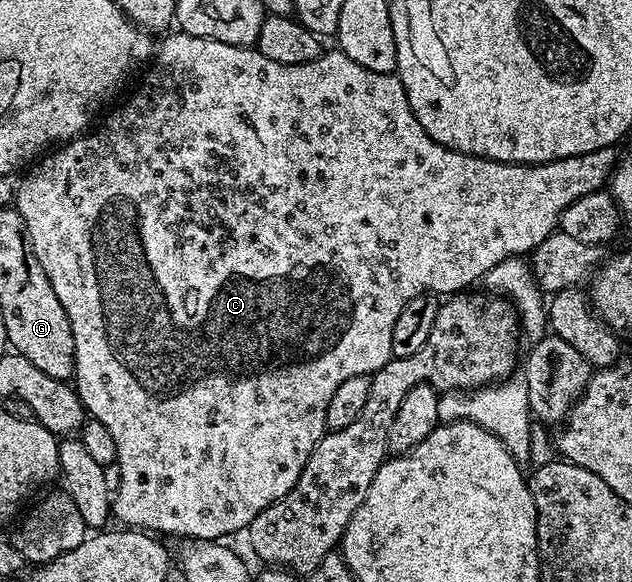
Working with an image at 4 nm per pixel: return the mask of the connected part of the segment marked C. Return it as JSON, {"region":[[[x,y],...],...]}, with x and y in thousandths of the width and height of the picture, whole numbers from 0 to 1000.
{"region":[[[275,53],[275,55],[271,55],[271,57],[269,57],[269,58],[267,58],[267,60],[263,60],[263,62],[269,62],[269,60],[271,60],[271,64],[263,64],[263,65],[259,65],[259,67],[258,67],[258,70],[256,70],[256,79],[253,79],[253,81],[252,81],[252,84],[250,84],[250,107],[247,107],[247,108],[245,108],[245,112],[244,112],[244,120],[241,120],[241,122],[239,122],[239,125],[237,125],[237,127],[234,127],[234,129],[233,129],[233,132],[231,132],[231,141],[228,141],[228,143],[226,143],[226,146],[225,146],[225,148],[222,148],[222,149],[220,149],[220,153],[218,153],[218,155],[215,155],[215,156],[214,156],[214,160],[212,160],[212,162],[209,162],[209,163],[207,163],[207,167],[206,167],[206,175],[203,175],[203,177],[201,177],[201,180],[199,180],[199,182],[196,182],[196,184],[195,184],[195,187],[187,187],[187,189],[184,189],[184,191],[182,191],[182,194],[180,194],[180,196],[177,196],[177,198],[176,198],[176,201],[174,201],[174,203],[171,203],[171,204],[169,204],[169,208],[168,208],[168,222],[161,222],[161,223],[158,223],[158,225],[157,225],[157,229],[149,229],[149,227],[144,227],[144,229],[142,229],[142,230],[141,230],[141,232],[131,232],[131,234],[127,234],[127,235],[123,235],[123,237],[119,237],[119,239],[117,239],[117,241],[114,241],[114,242],[111,242],[111,244],[106,244],[106,246],[104,246],[104,247],[100,247],[100,249],[98,249],[98,251],[97,251],[97,253],[92,253],[92,254],[87,254],[87,256],[85,256],[85,258],[84,258],[84,259],[79,259],[79,261],[74,261],[74,263],[73,263],[73,265],[71,265],[71,268],[68,268],[68,270],[66,270],[66,271],[65,271],[65,275],[62,275],[62,277],[60,277],[60,278],[59,278],[59,282],[55,282],[55,284],[54,284],[54,285],[52,285],[52,289],[49,289],[49,290],[47,290],[47,292],[46,292],[46,296],[43,296],[43,297],[41,297],[41,299],[40,299],[40,302],[41,302],[41,301],[43,301],[43,304],[41,304],[41,306],[38,306],[38,308],[36,308],[36,311],[35,311],[35,313],[32,313],[32,314],[30,314],[30,318],[28,318],[28,347],[25,347],[25,357],[27,357],[27,363],[28,363],[28,366],[30,366],[30,369],[33,369],[33,371],[35,371],[35,375],[36,375],[36,376],[38,376],[38,383],[40,383],[40,385],[41,385],[41,404],[43,404],[43,409],[44,409],[44,412],[46,412],[46,416],[47,416],[47,424],[49,424],[49,428],[52,428],[52,430],[54,430],[54,438],[55,438],[55,445],[57,445],[57,448],[59,448],[59,455],[60,455],[60,457],[62,457],[62,459],[63,459],[63,460],[66,460],[66,462],[68,462],[68,466],[70,466],[70,473],[76,473],[76,479],[78,479],[78,481],[79,481],[79,485],[81,485],[81,486],[82,486],[82,500],[89,500],[89,514],[95,514],[95,527],[101,527],[101,534],[103,534],[103,536],[104,536],[104,540],[106,540],[106,541],[108,541],[108,555],[109,555],[109,557],[111,557],[111,560],[112,560],[112,562],[114,562],[114,582],[116,582],[116,584],[117,584],[117,644],[116,644],[116,649],[114,649],[114,655],[116,655],[116,660],[117,660],[117,662],[119,662],[119,663],[120,663],[120,674],[122,674],[122,677],[123,677],[123,682],[125,682],[125,684],[127,684],[127,686],[128,686],[128,689],[130,689],[130,699],[131,699],[131,703],[134,703],[134,704],[136,704],[136,708],[138,708],[138,711],[141,711],[141,715],[142,715],[142,716],[144,716],[144,718],[147,718],[147,722],[150,722],[150,723],[157,723],[157,725],[158,725],[158,727],[165,727],[165,734],[171,734],[171,747],[177,747],[177,754],[179,754],[179,756],[180,756],[180,759],[182,759],[182,761],[184,761],[184,794],[185,794],[185,796],[187,796],[187,799],[188,799],[188,802],[190,802],[190,833],[188,833],[188,840],[187,840],[187,844],[185,844],[185,845],[182,845],[182,847],[180,847],[180,849],[179,849],[179,854],[177,854],[177,881],[179,881],[179,887],[180,887],[180,888],[184,888],[184,887],[187,887],[187,888],[188,888],[188,892],[190,892],[190,893],[193,893],[193,895],[195,895],[195,899],[196,899],[196,900],[199,900],[199,902],[195,902],[195,904],[199,904],[199,905],[210,905],[210,907],[212,907],[212,909],[214,909],[214,911],[218,911],[218,912],[242,912],[242,914],[244,914],[244,916],[245,916],[245,918],[250,918],[250,919],[258,919],[258,918],[256,918],[256,916],[271,916],[271,919],[272,919],[272,921],[275,921],[275,923],[310,923],[310,924],[307,924],[307,926],[312,926],[312,928],[313,928],[313,930],[315,930],[315,931],[343,931],[343,930],[345,930],[345,928],[347,928],[347,926],[351,926],[351,924],[354,924],[354,923],[351,923],[351,921],[354,921],[354,919],[356,919],[356,916],[370,916],[370,914],[373,914],[373,912],[375,912],[375,909],[383,909],[383,911],[388,911],[388,909],[389,909],[389,907],[391,907],[391,905],[394,905],[394,904],[396,904],[396,900],[397,900],[397,899],[399,899],[399,892],[405,892],[405,885],[411,885],[411,878],[413,878],[413,876],[415,876],[415,875],[421,875],[421,873],[422,873],[422,871],[424,871],[424,869],[427,869],[427,868],[429,868],[429,864],[430,864],[430,863],[434,863],[434,861],[440,861],[440,859],[441,859],[441,857],[445,857],[445,856],[446,856],[446,854],[448,854],[448,852],[449,852],[449,851],[456,851],[456,844],[462,844],[462,837],[464,837],[464,835],[465,835],[465,832],[467,832],[467,830],[468,830],[468,823],[475,823],[475,816],[476,816],[476,814],[478,814],[478,811],[479,811],[479,809],[481,809],[481,802],[483,802],[483,801],[484,801],[484,797],[486,797],[486,796],[487,796],[487,789],[489,789],[489,787],[491,787],[491,778],[492,778],[492,777],[494,777],[494,773],[497,773],[497,771],[498,771],[498,770],[500,770],[500,768],[502,768],[502,766],[503,766],[503,756],[505,756],[505,754],[508,754],[508,753],[509,753],[509,751],[513,751],[513,749],[516,749],[516,746],[517,746],[517,742],[519,742],[519,735],[517,735],[517,730],[516,730],[516,720],[514,720],[514,710],[516,710],[516,708],[517,708],[517,706],[519,706],[519,696],[521,696],[521,687],[522,687],[522,686],[525,686],[525,679],[528,679],[528,677],[530,677],[530,674],[532,674],[532,668],[533,668],[533,667],[535,667],[535,665],[538,665],[538,662],[540,662],[540,660],[541,660],[541,658],[544,658],[544,655],[546,655],[546,653],[547,653],[547,651],[557,651],[557,649],[559,649],[559,648],[560,648],[560,646],[573,646],[573,648],[578,648],[578,646],[581,646],[581,644],[590,644],[590,643],[593,643],[593,641],[600,641],[600,637],[603,637],[603,634],[604,634],[604,632],[608,632],[608,631],[609,631],[609,629],[611,629],[611,625],[614,625],[614,622],[617,622],[617,619],[619,619],[619,617],[620,617],[620,615],[622,615],[622,613],[623,613],[623,607],[622,607],[622,600],[620,600],[620,572],[622,572],[622,562],[625,562],[625,558],[627,558],[627,552],[628,552],[628,550],[630,550],[630,546],[631,546],[631,545],[633,545],[633,538],[634,538],[634,534],[636,534],[636,529],[638,529],[638,527],[641,527],[641,524],[642,524],[642,522],[646,522],[646,519],[647,519],[647,517],[649,517],[649,515],[650,515],[650,514],[653,514],[653,510],[655,510],[655,509],[665,509],[665,507],[668,507],[668,505],[679,505],[679,503],[682,503],[682,505],[688,505],[688,507],[718,507],[718,505],[723,505],[723,503],[725,503],[725,502],[726,502],[726,500],[737,500],[737,495],[741,495],[741,493],[742,493],[742,490],[744,490],[744,488],[747,488],[747,486],[748,486],[748,483],[758,483],[758,485],[761,485],[761,483],[763,483],[763,481],[764,481],[764,478],[767,478],[767,474],[769,474],[769,471],[771,471],[771,469],[774,469],[774,467],[775,467],[775,462],[777,462],[777,460],[778,460],[778,459],[785,459],[785,457],[786,457],[786,455],[790,455],[790,454],[791,454],[791,452],[793,452],[793,450],[794,450],[794,448],[799,448],[799,447],[801,447],[801,443],[804,443],[804,442],[810,442],[810,440],[815,440],[815,438],[832,438],[832,436],[837,436],[837,435],[839,435],[839,433],[840,433],[840,431],[842,431],[842,430],[843,430],[843,428],[845,428],[845,426],[848,426],[848,423],[851,423],[851,421],[853,421],[853,419],[854,419],[854,418],[861,418],[861,411],[867,411],[867,409],[869,409],[869,407],[870,407],[870,404],[872,404],[872,400],[875,400],[875,399],[878,399],[878,395],[881,395],[881,393],[883,393],[883,392],[884,392],[884,387],[886,387],[886,371],[888,371],[888,368],[889,368],[889,363],[891,363],[891,361],[894,361],[894,359],[896,359],[896,357],[897,357],[897,354],[900,354],[900,352],[902,352],[902,351],[903,351],[903,347],[907,347],[907,345],[908,345],[908,344],[910,344],[910,342],[911,342],[911,340],[918,340],[918,338],[922,338],[922,337],[924,337],[924,335],[930,335],[930,333],[932,333],[932,332],[943,332],[943,330],[948,330],[948,326],[951,326],[951,325],[953,325],[953,323],[954,323],[954,318],[956,318],[956,316],[957,316],[957,314],[959,314],[959,313],[960,313],[960,308],[962,308],[962,306],[964,306],[964,299],[965,299],[965,296],[967,296],[967,290],[968,290],[968,275],[970,275],[970,273],[972,273],[972,271],[973,271],[973,266],[975,266],[975,263],[972,263],[972,261],[973,261],[973,258],[972,258],[972,256],[970,256],[970,254],[962,254],[962,256],[951,256],[951,258],[949,258],[949,259],[930,259],[930,261],[929,261],[929,263],[926,263],[926,265],[924,265],[924,266],[911,266],[911,268],[910,268],[910,270],[894,270],[894,271],[892,271],[892,273],[880,273],[880,275],[878,275],[878,277],[861,277],[861,278],[858,278],[858,282],[856,282],[856,284],[815,284],[815,282],[812,282],[812,280],[802,280],[802,278],[797,278],[797,277],[777,277],[777,275],[775,275],[775,271],[774,271],[774,270],[748,270],[748,268],[747,268],[747,266],[741,266],[741,265],[739,265],[739,263],[729,263],[729,261],[728,261],[728,259],[722,259],[722,258],[720,258],[720,256],[710,256],[710,254],[709,254],[709,253],[703,253],[703,251],[701,251],[701,249],[698,249],[698,247],[696,247],[696,246],[690,246],[690,239],[684,239],[684,237],[682,237],[682,235],[680,235],[680,234],[679,234],[679,232],[677,232],[677,225],[671,225],[671,218],[665,218],[665,211],[663,211],[663,210],[661,210],[661,206],[660,206],[660,204],[658,204],[658,198],[652,198],[652,191],[650,191],[650,189],[649,189],[649,179],[647,179],[647,177],[646,177],[646,163],[644,163],[644,162],[642,162],[642,158],[641,158],[641,156],[639,156],[639,149],[638,149],[638,148],[636,148],[636,137],[633,137],[633,134],[631,134],[631,132],[630,132],[630,131],[628,131],[628,129],[625,129],[625,127],[623,127],[623,125],[597,125],[597,124],[595,124],[595,122],[582,122],[582,115],[570,115],[570,108],[563,108],[563,107],[562,107],[562,105],[559,105],[559,103],[557,103],[557,101],[551,101],[551,95],[544,95],[544,93],[543,93],[543,91],[541,91],[541,89],[538,89],[538,88],[527,88],[527,89],[528,89],[528,91],[522,91],[522,88],[516,88],[516,89],[511,89],[511,93],[509,93],[509,96],[508,96],[508,98],[502,98],[502,100],[500,100],[500,101],[498,101],[498,103],[497,103],[497,105],[489,105],[489,107],[487,107],[487,108],[475,108],[475,110],[473,110],[473,112],[451,112],[451,110],[449,110],[449,108],[430,108],[430,101],[418,101],[418,95],[411,95],[411,93],[410,93],[410,91],[408,91],[408,88],[407,88],[407,82],[402,82],[402,81],[391,81],[391,79],[386,79],[386,77],[362,77],[362,76],[361,76],[361,74],[348,74],[348,72],[347,72],[347,70],[334,70],[334,69],[331,69],[331,67],[328,67],[328,65],[324,65],[324,64],[305,64],[305,62],[304,62],[304,60],[297,60],[297,58],[296,58],[296,57],[290,57],[290,55],[286,55],[286,53]]]}

